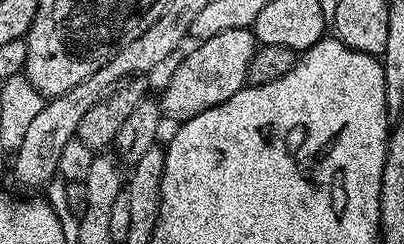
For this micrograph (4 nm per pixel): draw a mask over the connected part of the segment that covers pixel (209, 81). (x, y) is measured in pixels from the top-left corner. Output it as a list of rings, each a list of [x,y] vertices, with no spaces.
[[[247,27],[242,29],[226,29],[226,33],[218,33],[218,37],[210,37],[195,44],[196,48],[177,65],[164,87],[164,96],[158,102],[163,118],[173,119],[173,124],[185,123],[188,119],[198,117],[198,113],[206,113],[206,109],[214,109],[222,105],[222,101],[230,101],[234,93],[238,93],[248,83],[250,61],[257,49],[255,35]]]

